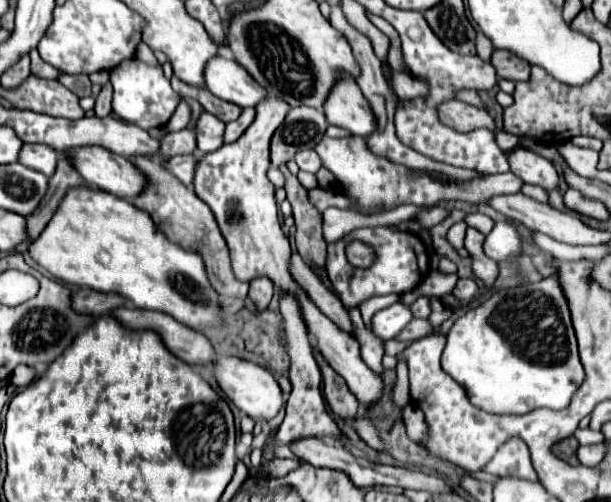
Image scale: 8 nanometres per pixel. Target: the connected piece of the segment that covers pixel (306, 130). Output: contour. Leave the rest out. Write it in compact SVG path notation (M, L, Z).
M293 107L271 141L271 165L277 167L293 159L301 149L313 149L325 135L327 119L321 109Z

